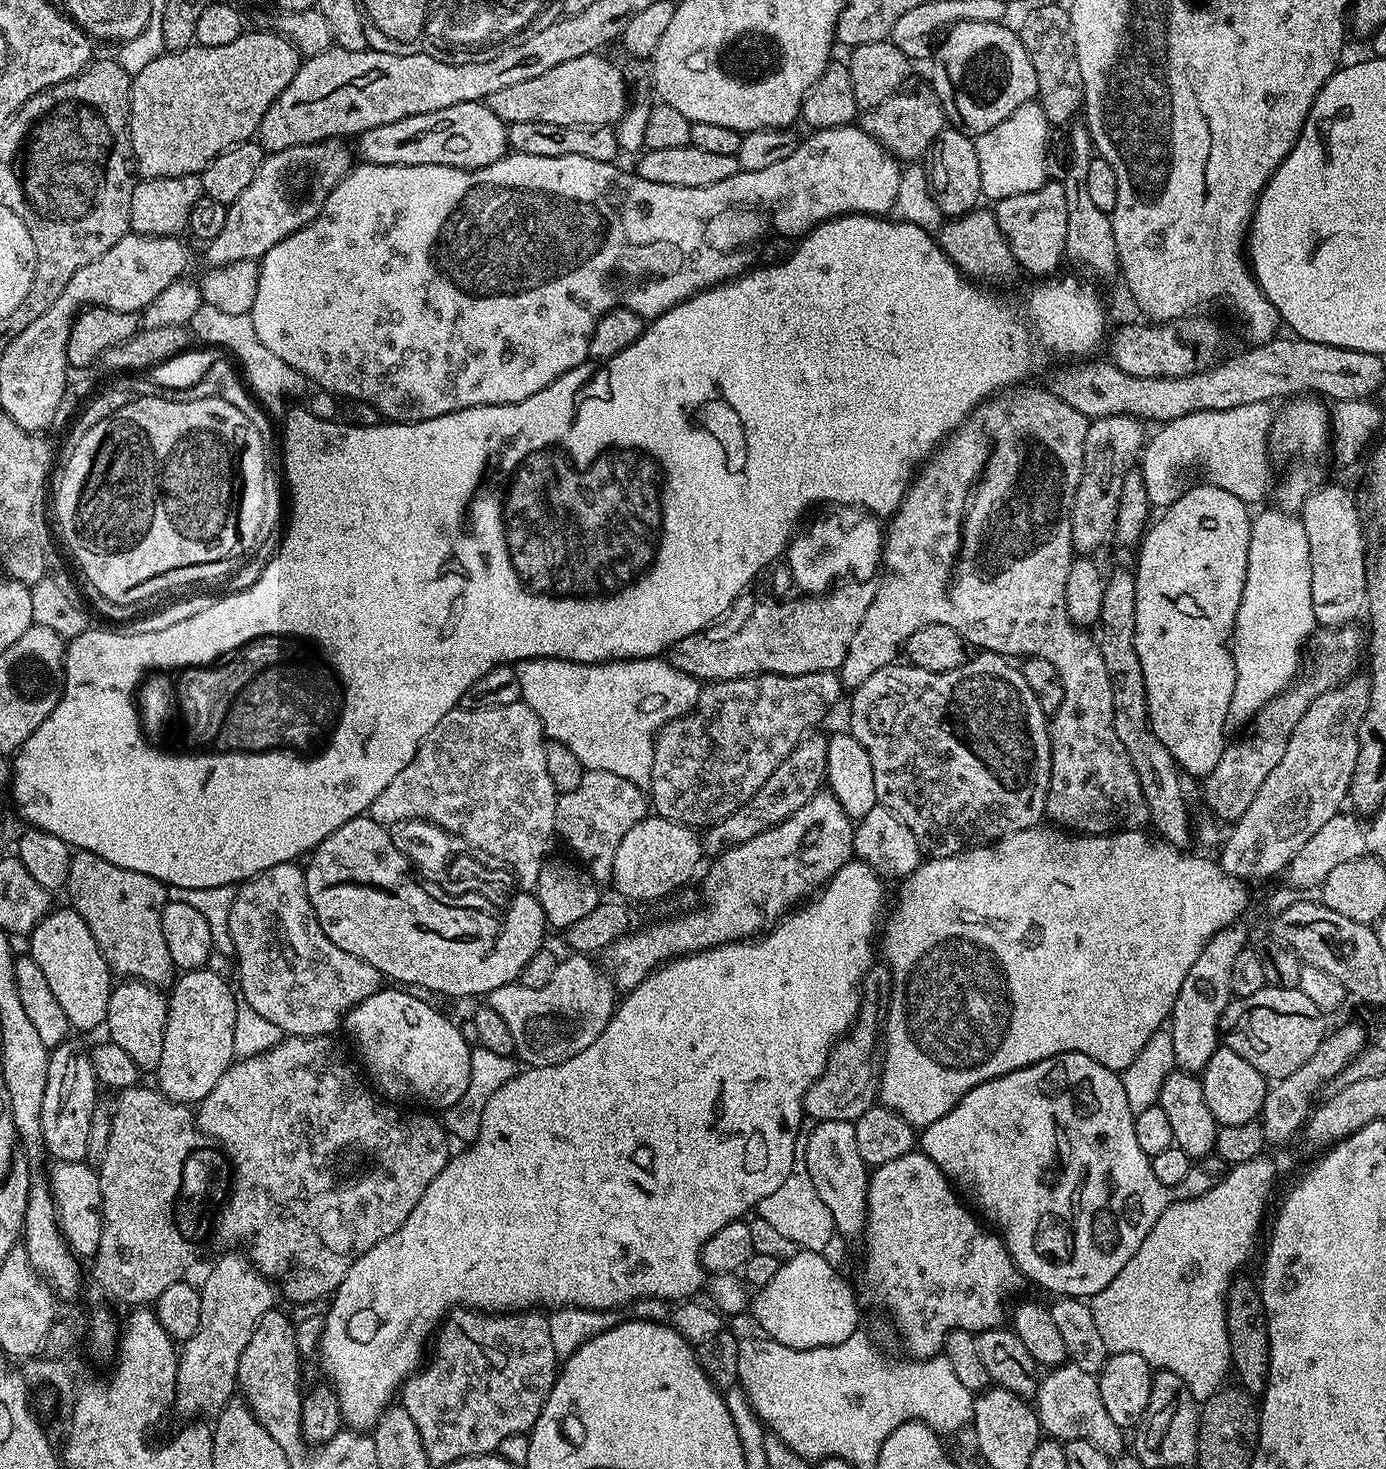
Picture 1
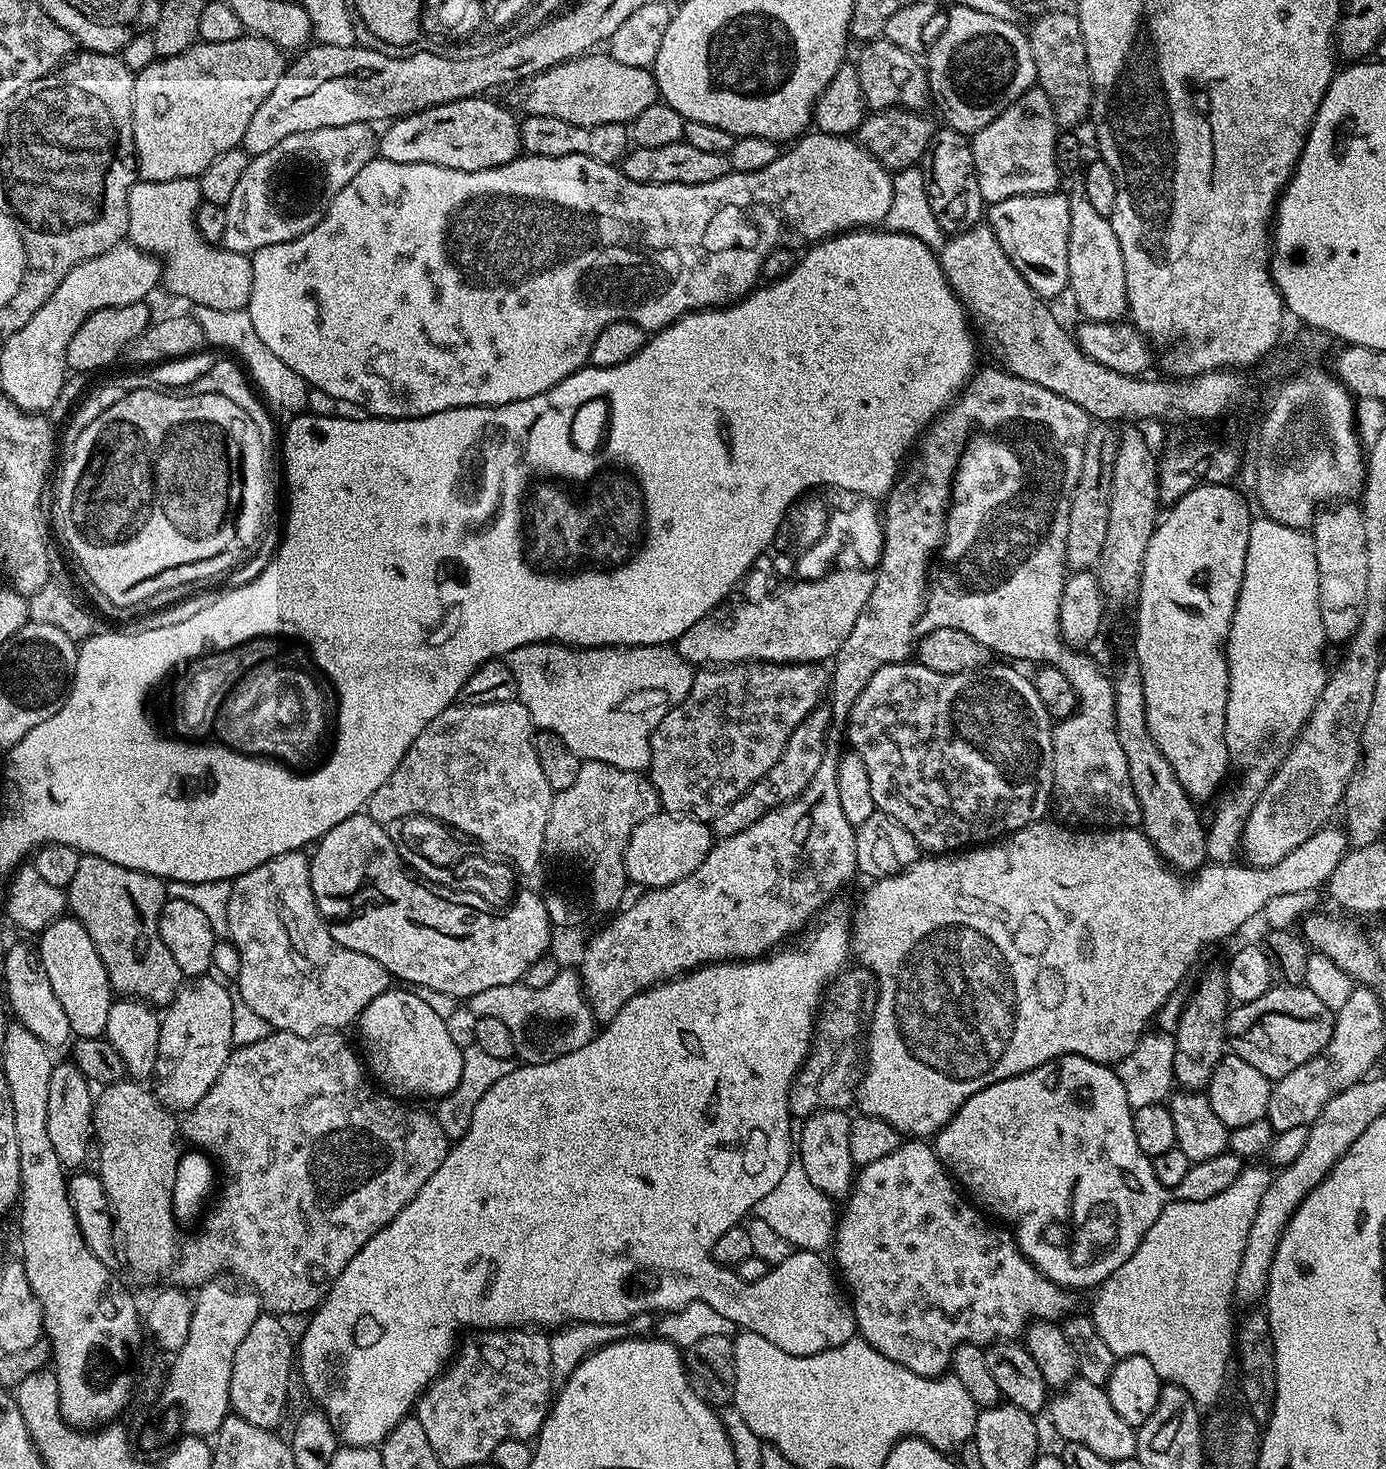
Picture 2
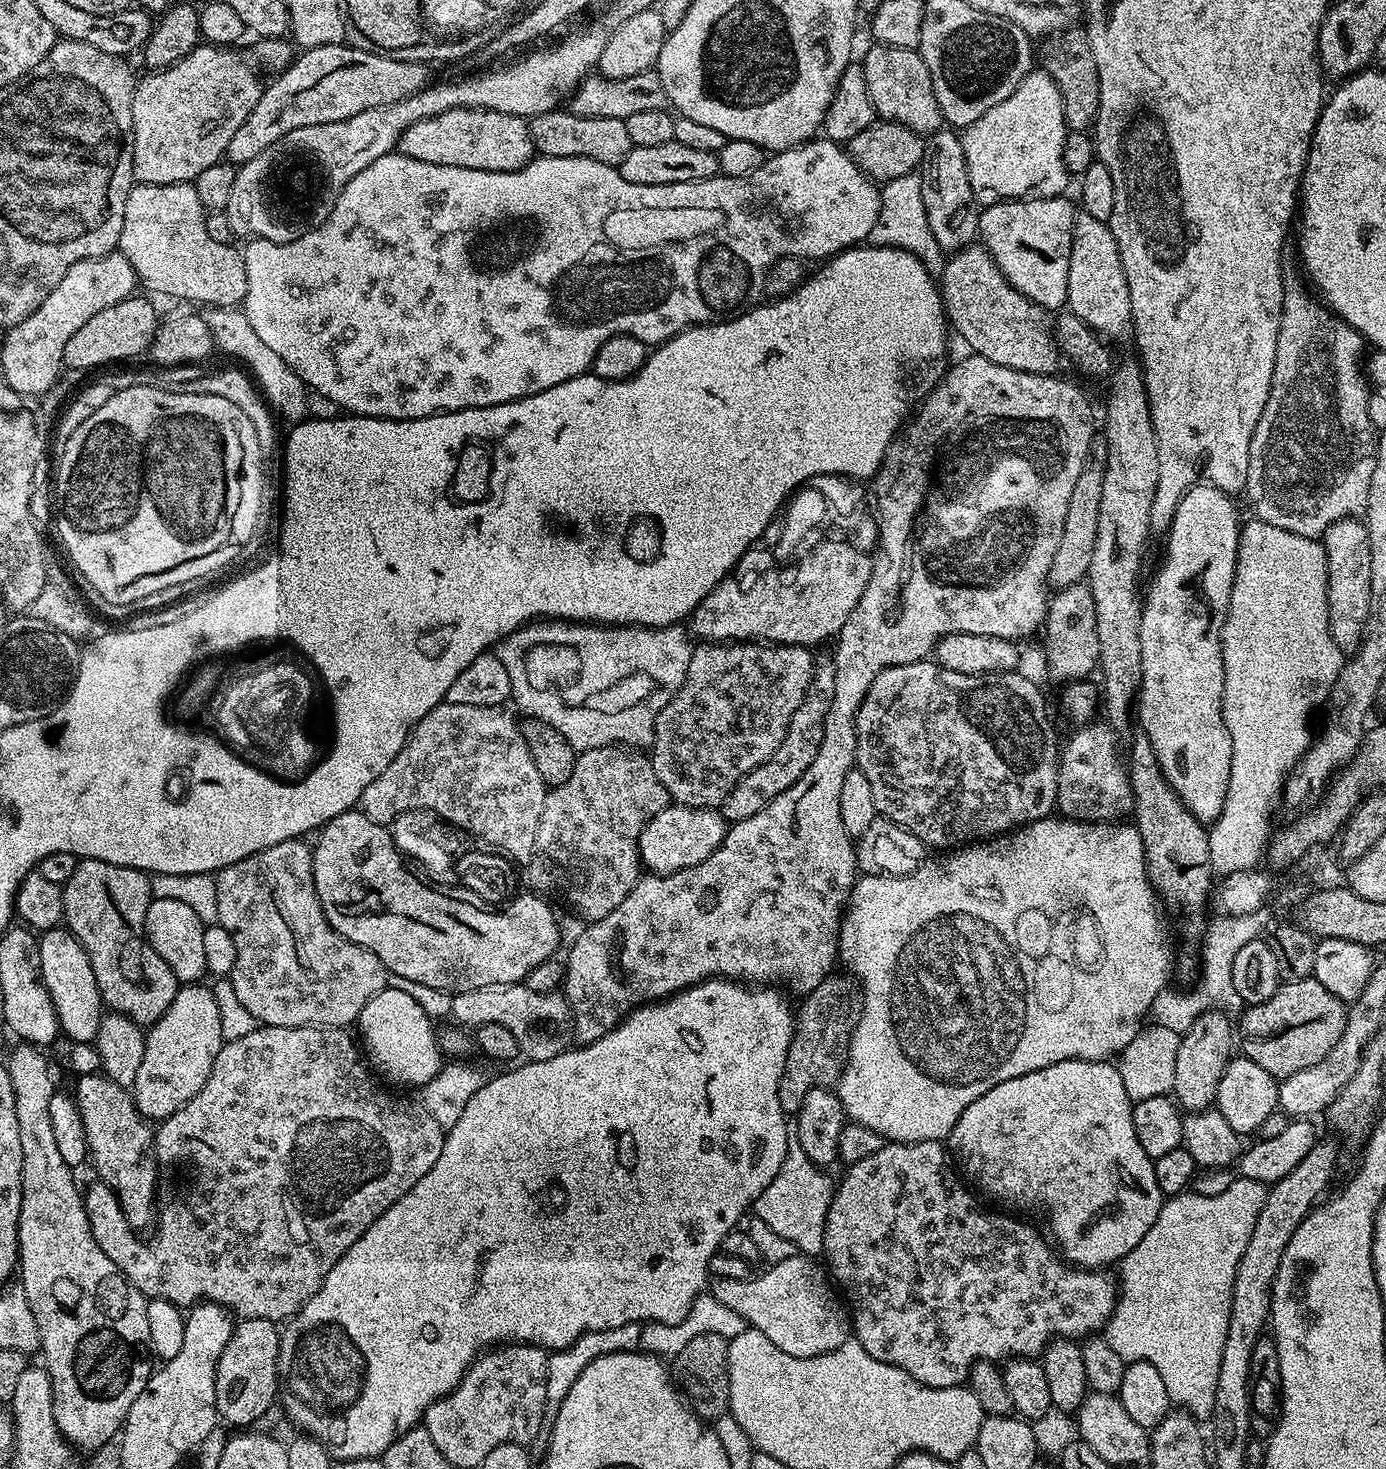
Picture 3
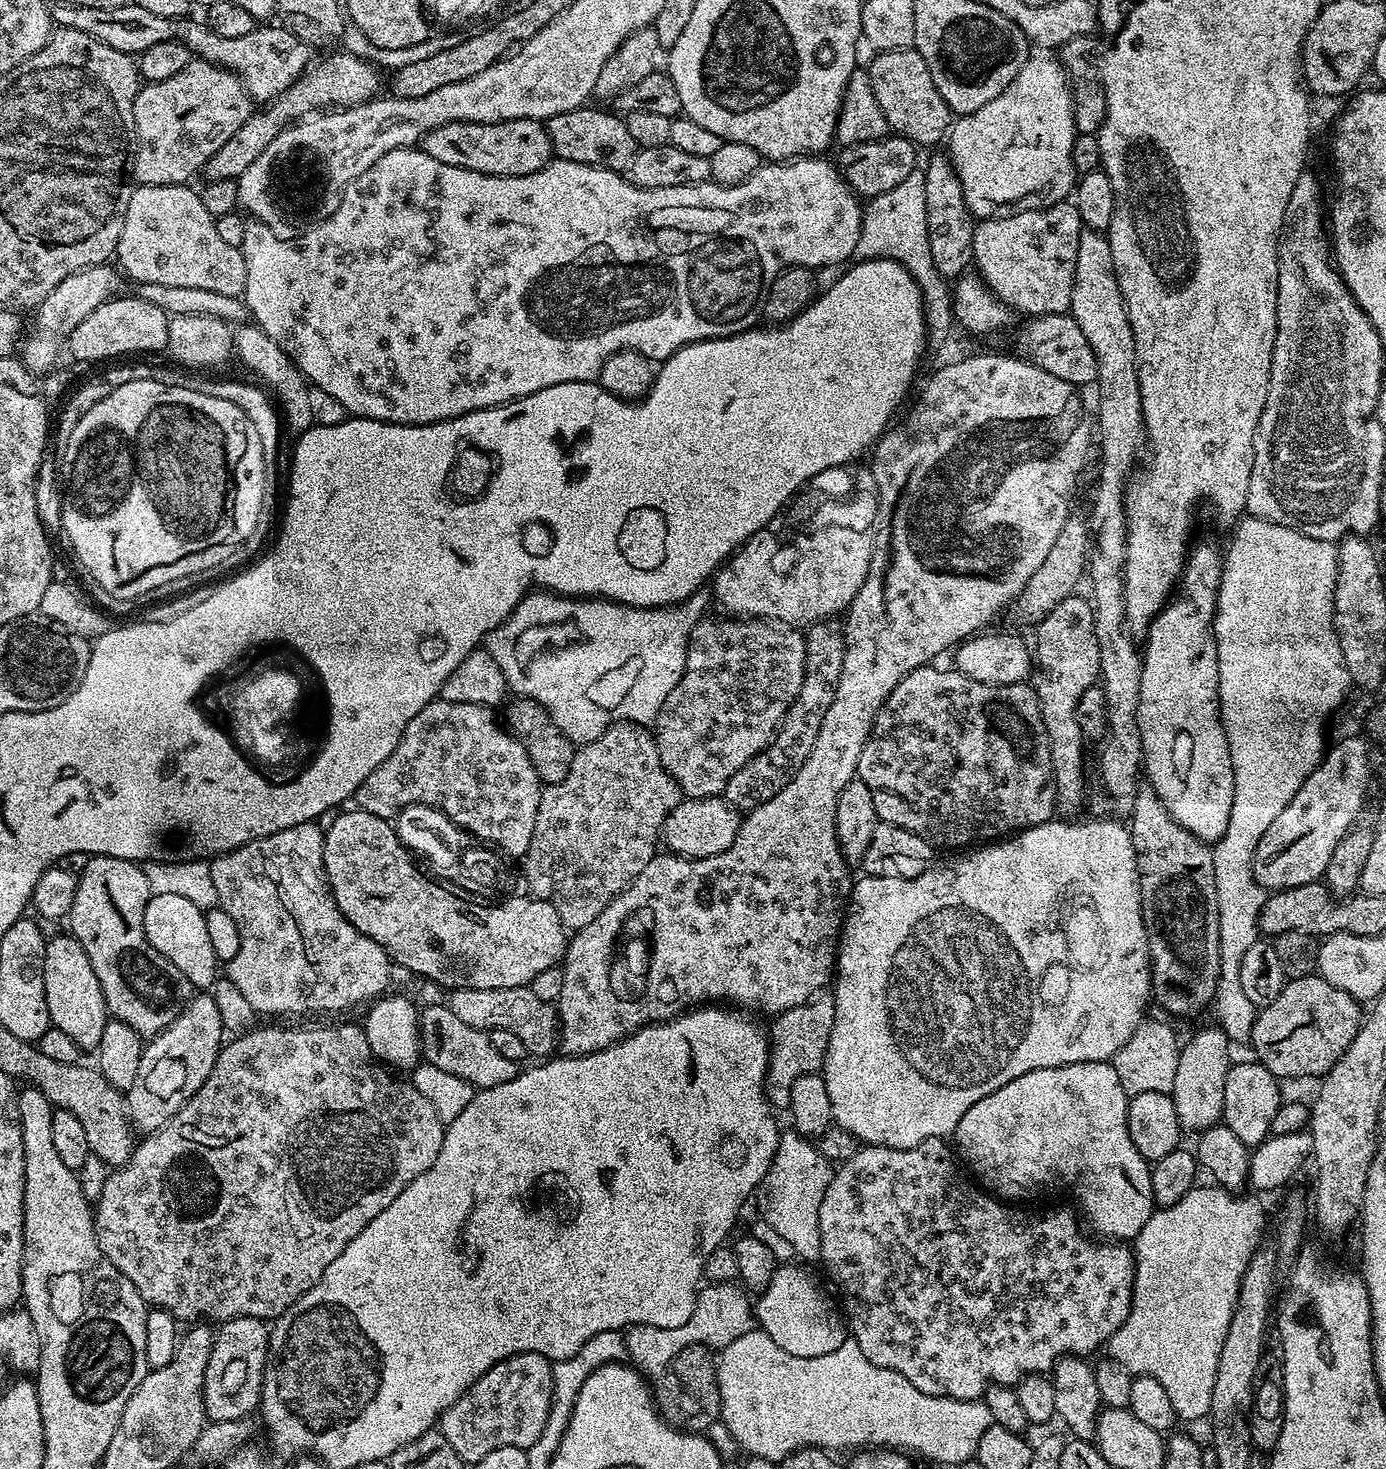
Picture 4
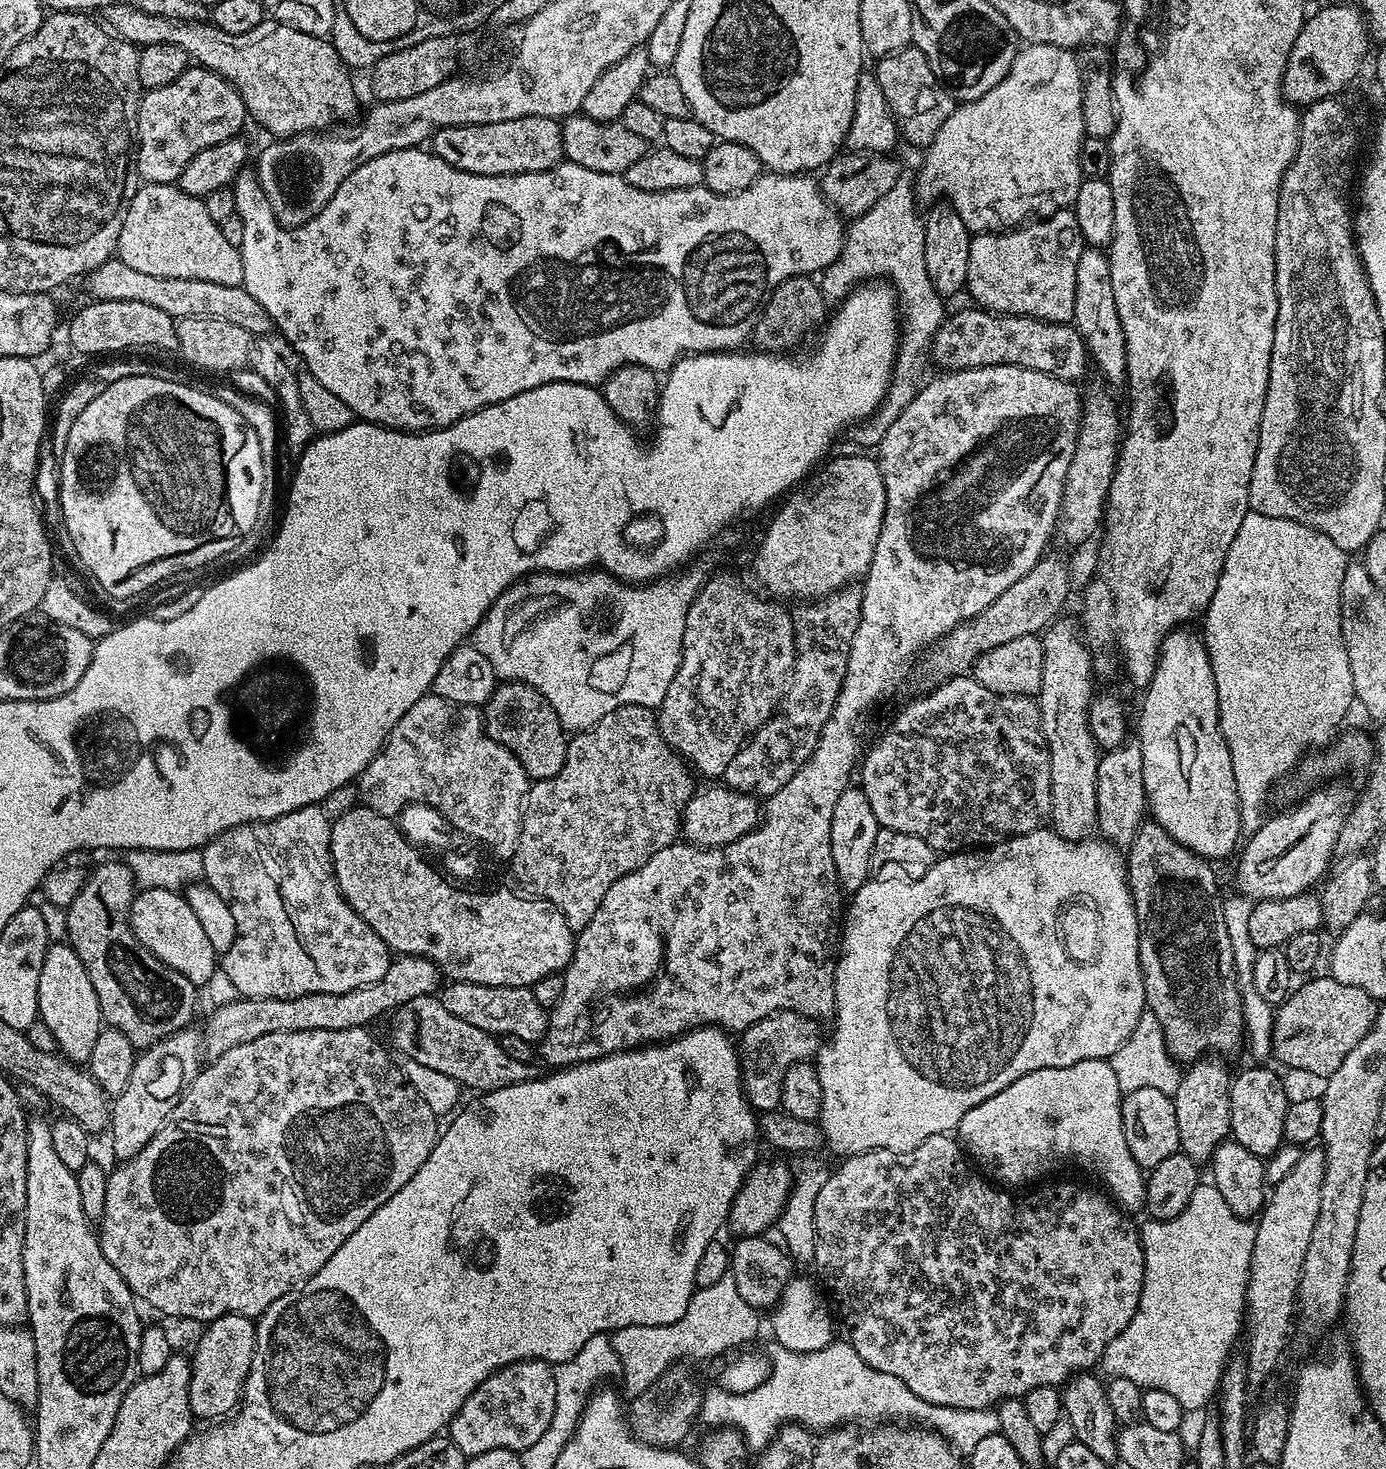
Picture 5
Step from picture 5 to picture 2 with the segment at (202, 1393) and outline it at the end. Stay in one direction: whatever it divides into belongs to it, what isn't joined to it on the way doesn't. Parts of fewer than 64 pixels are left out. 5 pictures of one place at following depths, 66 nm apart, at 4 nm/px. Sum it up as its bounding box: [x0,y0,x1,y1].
[230,1314,294,1430]

